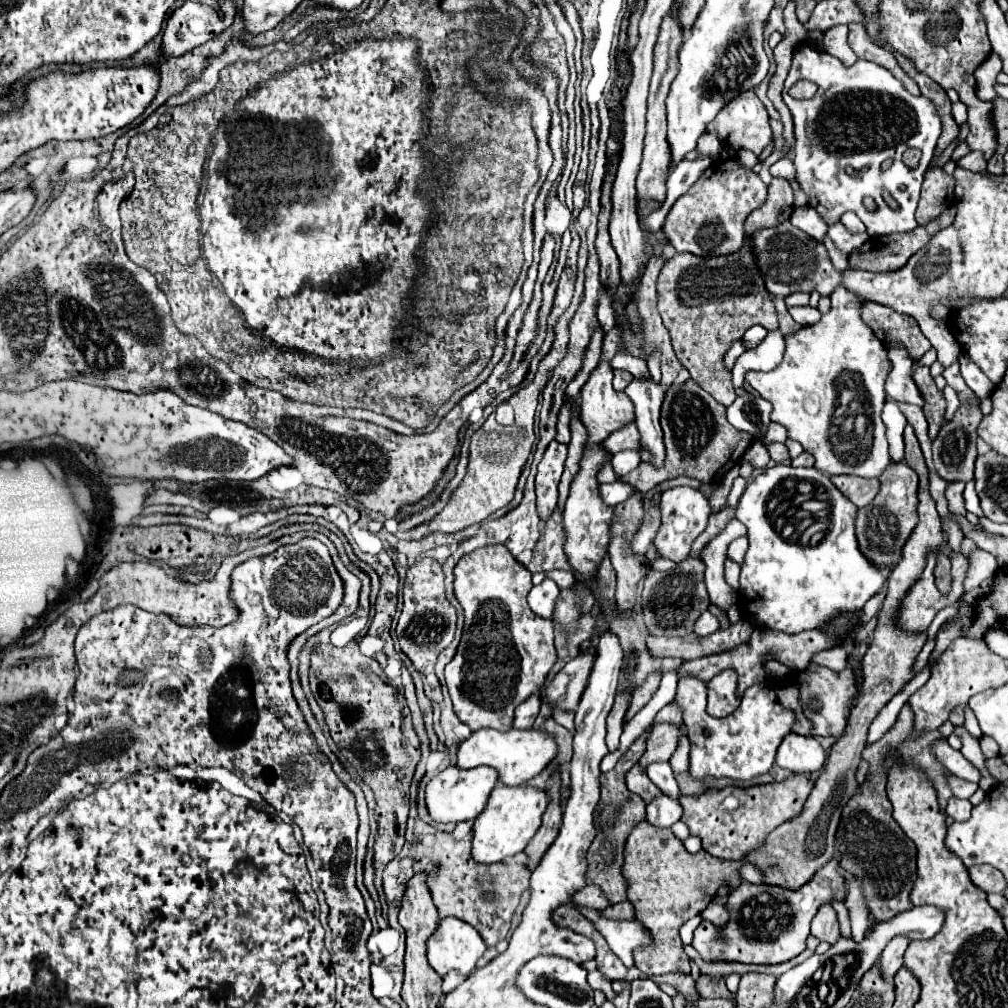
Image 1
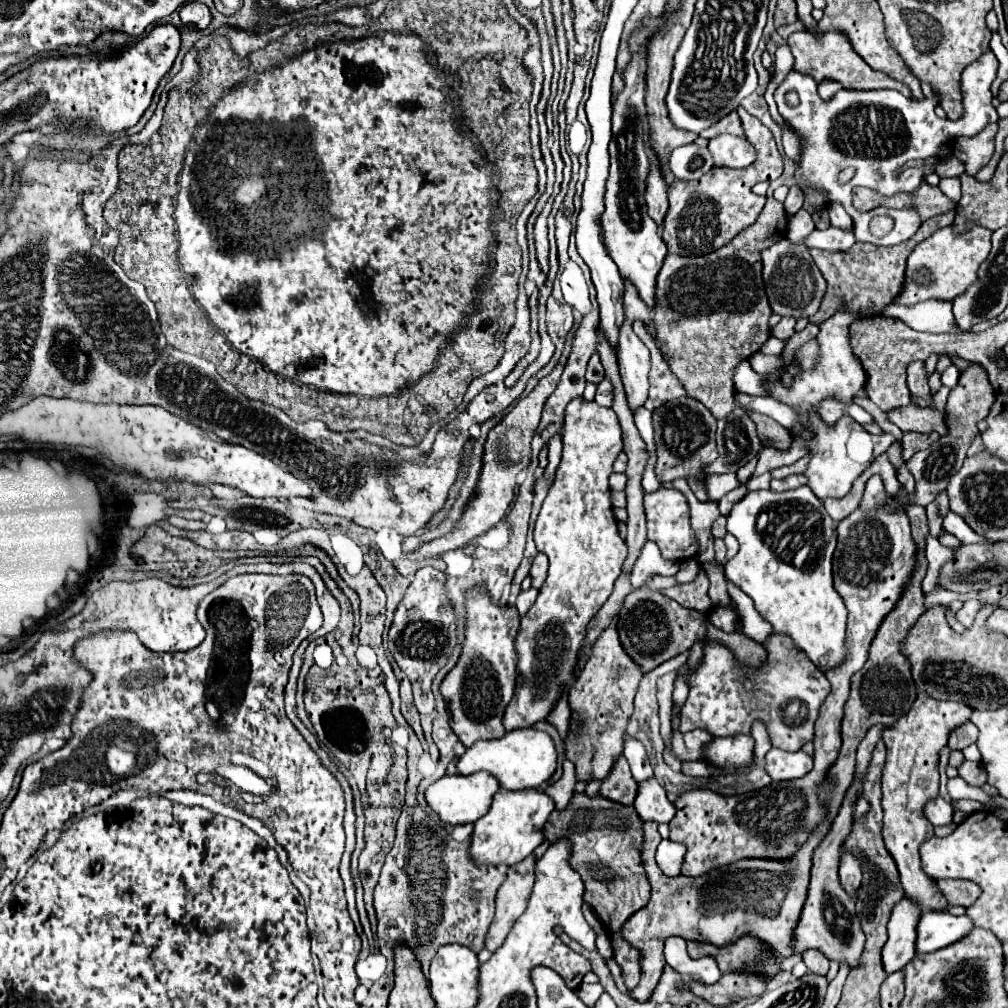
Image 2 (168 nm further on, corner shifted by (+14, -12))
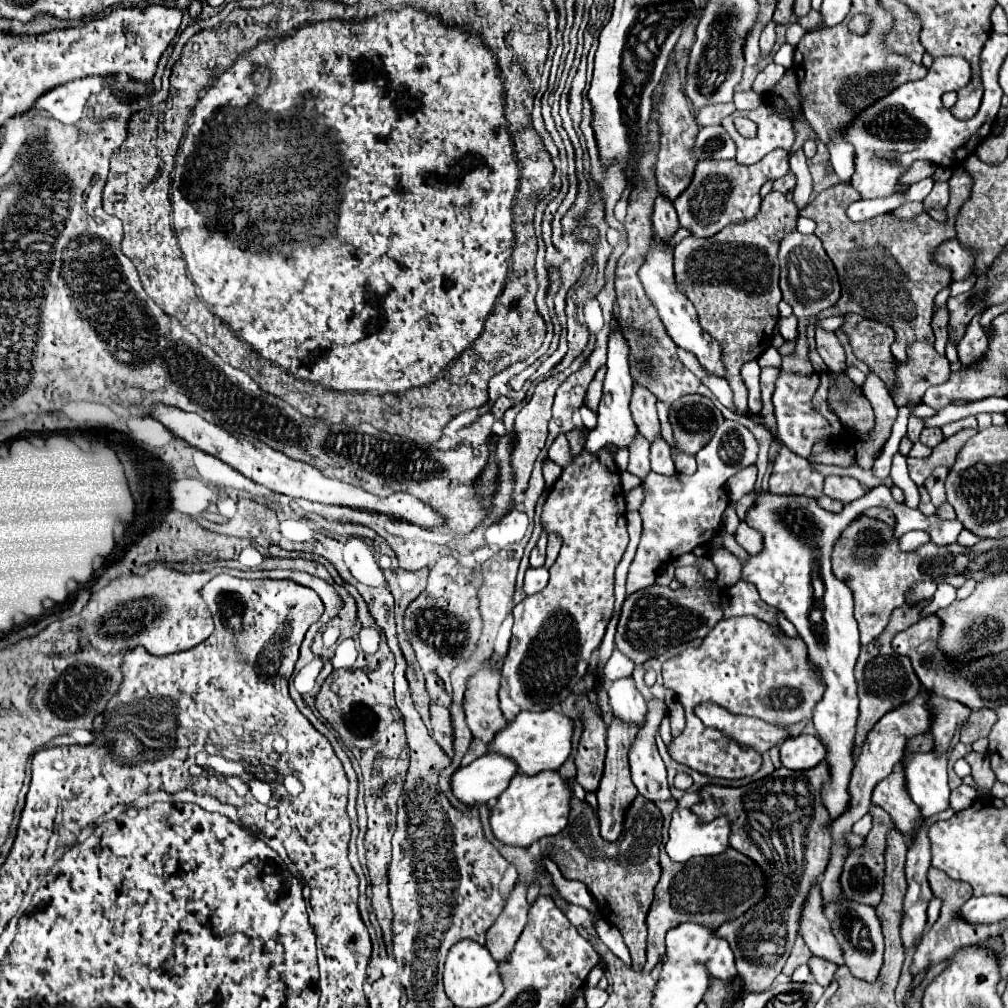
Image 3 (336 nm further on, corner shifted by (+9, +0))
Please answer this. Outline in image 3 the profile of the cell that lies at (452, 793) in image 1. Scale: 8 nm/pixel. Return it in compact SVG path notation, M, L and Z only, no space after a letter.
M483 755L451 775L451 791L469 807L487 805L507 789L515 773L517 769L511 759L503 755Z

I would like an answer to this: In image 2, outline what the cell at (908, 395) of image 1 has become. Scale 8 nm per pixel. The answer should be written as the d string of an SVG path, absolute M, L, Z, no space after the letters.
M908 405L908 407L900 407L896 411L890 411L888 417L902 431L914 431L914 433L936 431L938 435L946 435L946 431L948 431L944 411L938 411L936 407L928 407L922 411L916 405Z

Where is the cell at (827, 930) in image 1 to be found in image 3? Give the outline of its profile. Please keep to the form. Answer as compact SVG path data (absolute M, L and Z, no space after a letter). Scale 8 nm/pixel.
M813 955L813 959L809 959L809 969L811 969L815 981L817 981L819 985L827 987L827 985L833 981L833 975L835 975L837 965L831 963L831 961L827 961L827 959L821 959L821 957L815 957L815 955Z

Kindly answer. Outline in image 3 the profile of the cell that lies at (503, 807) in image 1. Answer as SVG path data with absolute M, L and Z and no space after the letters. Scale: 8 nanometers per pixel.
M541 771L537 775L517 773L491 809L491 831L505 845L529 847L545 835L557 835L565 827L569 815L569 799L571 789L557 771Z

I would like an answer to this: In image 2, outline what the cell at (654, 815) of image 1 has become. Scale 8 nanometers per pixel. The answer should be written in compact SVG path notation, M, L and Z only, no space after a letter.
M656 777L648 779L648 783L638 783L638 795L634 799L634 807L642 821L670 823L674 817L674 803L668 801L666 791L656 781Z

